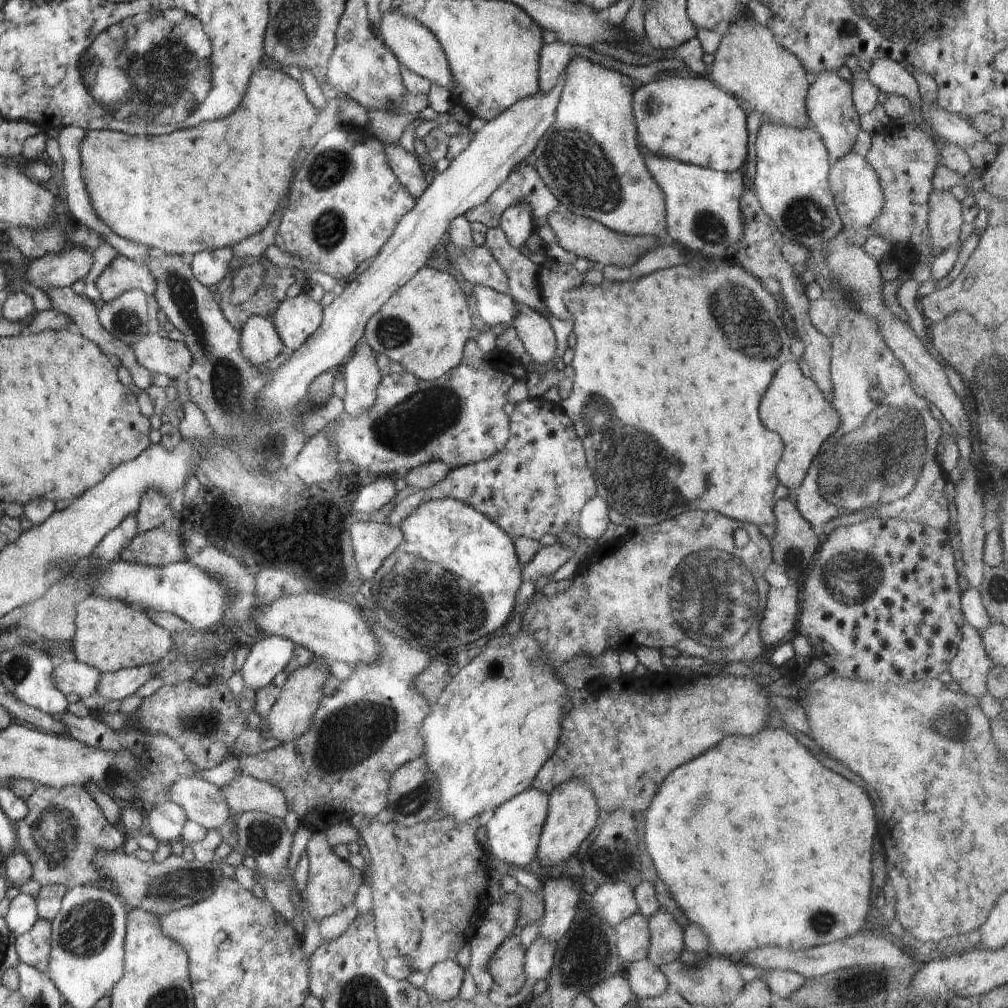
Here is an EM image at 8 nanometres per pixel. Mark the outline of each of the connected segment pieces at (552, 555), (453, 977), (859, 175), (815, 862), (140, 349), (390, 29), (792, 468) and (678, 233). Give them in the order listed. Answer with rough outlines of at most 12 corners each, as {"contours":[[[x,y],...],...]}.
{"contours":[[[559,542],[543,546],[526,566],[522,582],[550,579],[574,555]],[[443,960],[432,966],[423,989],[430,1000],[459,996],[464,968]],[[852,150],[831,163],[829,186],[843,228],[882,212],[878,174]],[[782,728],[672,770],[645,850],[710,953],[863,931],[876,816]],[[142,336],[140,366],[168,377],[186,375],[193,359],[184,342]],[[389,9],[379,31],[400,65],[454,88],[442,45],[424,24]],[[799,360],[784,362],[760,420],[784,440],[776,476],[801,487],[840,414]],[[644,151],[662,188],[669,242],[733,260],[742,170]]]}

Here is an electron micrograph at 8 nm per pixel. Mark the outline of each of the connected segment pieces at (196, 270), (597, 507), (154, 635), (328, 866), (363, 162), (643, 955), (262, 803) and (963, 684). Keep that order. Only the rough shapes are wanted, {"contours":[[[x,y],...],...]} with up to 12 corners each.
{"contours":[[[232,245],[189,257],[192,274],[208,288],[226,276]],[[591,498],[580,511],[580,535],[595,543],[612,528],[610,508]],[[89,594],[77,661],[102,674],[156,664],[172,636],[140,608]],[[314,831],[304,910],[321,921],[355,902],[362,869]],[[368,128],[302,160],[275,244],[345,283],[417,201]],[[640,912],[615,926],[625,965],[646,959],[649,920]],[[250,775],[221,790],[232,814],[288,814],[284,792]],[[966,623],[950,674],[976,699],[992,662],[981,633]]]}

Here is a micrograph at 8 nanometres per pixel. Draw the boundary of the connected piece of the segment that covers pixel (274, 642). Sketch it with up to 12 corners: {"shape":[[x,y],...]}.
{"shape":[[268,635],[250,648],[243,688],[287,671],[296,644]]}

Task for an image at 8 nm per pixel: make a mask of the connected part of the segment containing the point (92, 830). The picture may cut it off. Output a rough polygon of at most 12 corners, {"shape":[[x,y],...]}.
{"shape":[[37,785],[14,826],[40,886],[101,878],[124,836],[84,785]]}

